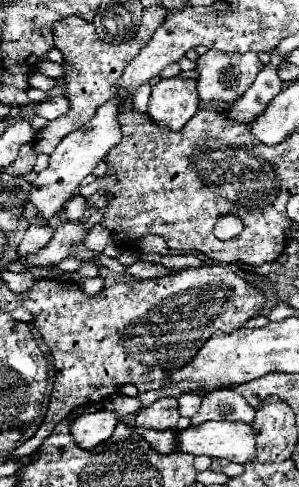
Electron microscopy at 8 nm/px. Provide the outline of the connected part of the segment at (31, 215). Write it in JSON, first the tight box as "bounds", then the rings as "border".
{"bounds":[23,202,50,226],"border":[[[26,202],[24,205],[23,216],[30,225],[48,226],[48,224],[50,224],[48,220],[38,220],[38,218],[36,218],[36,210],[31,202]]]}

